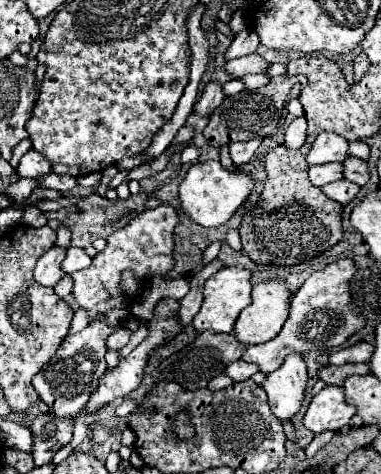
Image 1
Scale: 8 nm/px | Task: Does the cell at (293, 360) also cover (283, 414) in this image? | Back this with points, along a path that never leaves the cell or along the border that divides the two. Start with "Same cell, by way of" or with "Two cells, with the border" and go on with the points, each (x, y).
Same cell, by way of (287, 389)

